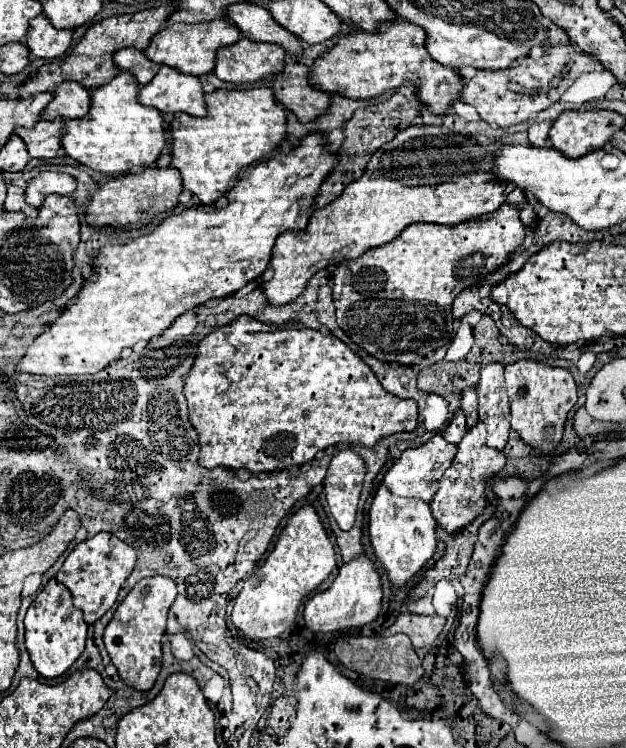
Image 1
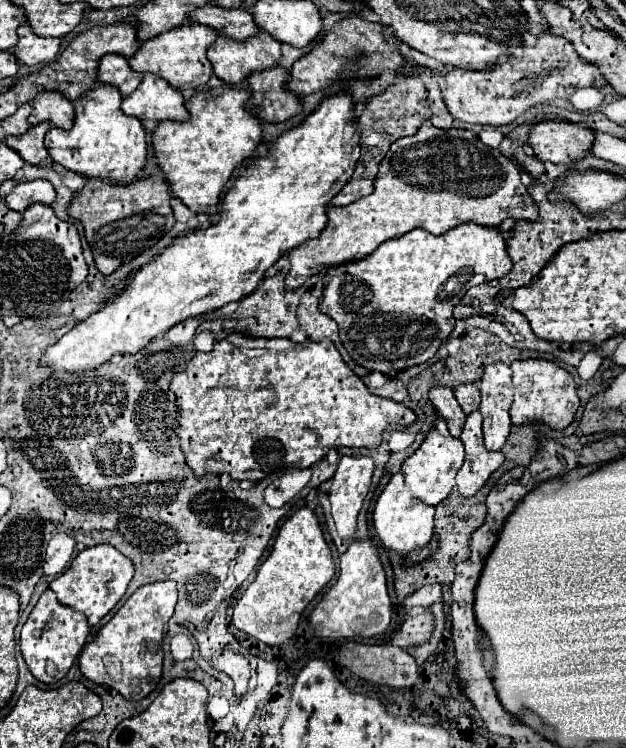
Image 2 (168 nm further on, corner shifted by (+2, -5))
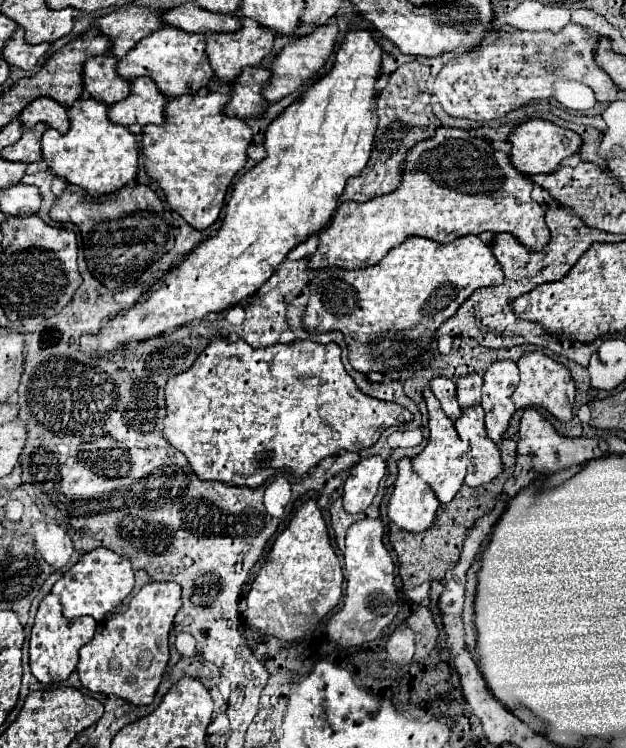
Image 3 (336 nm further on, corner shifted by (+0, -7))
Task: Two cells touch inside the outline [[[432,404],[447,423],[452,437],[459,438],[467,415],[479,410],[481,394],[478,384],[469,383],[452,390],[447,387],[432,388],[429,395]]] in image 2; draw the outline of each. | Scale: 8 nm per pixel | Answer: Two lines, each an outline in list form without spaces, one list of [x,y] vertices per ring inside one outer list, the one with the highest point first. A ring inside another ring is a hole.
[[[469,383],[462,385],[454,390],[454,393],[462,412],[464,412],[466,416],[479,410],[481,394],[478,384]]]
[[[443,386],[432,388],[429,397],[437,414],[443,417],[443,421],[447,423],[450,435],[459,438],[467,416],[462,412],[454,390]]]

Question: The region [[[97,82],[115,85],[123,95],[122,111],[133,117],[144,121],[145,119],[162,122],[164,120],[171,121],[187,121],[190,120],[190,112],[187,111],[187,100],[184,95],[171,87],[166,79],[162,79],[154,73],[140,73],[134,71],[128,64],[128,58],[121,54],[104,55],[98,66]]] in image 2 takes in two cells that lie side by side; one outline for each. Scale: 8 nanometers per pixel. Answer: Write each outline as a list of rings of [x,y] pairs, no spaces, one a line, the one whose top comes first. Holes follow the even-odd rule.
[[[121,54],[104,55],[98,66],[97,82],[115,85],[123,97],[133,94],[142,78],[143,73],[134,71]]]
[[[143,73],[142,81],[134,93],[123,97],[122,111],[144,121],[145,119],[162,122],[190,120],[187,100],[184,95],[171,87],[166,79],[154,73]]]

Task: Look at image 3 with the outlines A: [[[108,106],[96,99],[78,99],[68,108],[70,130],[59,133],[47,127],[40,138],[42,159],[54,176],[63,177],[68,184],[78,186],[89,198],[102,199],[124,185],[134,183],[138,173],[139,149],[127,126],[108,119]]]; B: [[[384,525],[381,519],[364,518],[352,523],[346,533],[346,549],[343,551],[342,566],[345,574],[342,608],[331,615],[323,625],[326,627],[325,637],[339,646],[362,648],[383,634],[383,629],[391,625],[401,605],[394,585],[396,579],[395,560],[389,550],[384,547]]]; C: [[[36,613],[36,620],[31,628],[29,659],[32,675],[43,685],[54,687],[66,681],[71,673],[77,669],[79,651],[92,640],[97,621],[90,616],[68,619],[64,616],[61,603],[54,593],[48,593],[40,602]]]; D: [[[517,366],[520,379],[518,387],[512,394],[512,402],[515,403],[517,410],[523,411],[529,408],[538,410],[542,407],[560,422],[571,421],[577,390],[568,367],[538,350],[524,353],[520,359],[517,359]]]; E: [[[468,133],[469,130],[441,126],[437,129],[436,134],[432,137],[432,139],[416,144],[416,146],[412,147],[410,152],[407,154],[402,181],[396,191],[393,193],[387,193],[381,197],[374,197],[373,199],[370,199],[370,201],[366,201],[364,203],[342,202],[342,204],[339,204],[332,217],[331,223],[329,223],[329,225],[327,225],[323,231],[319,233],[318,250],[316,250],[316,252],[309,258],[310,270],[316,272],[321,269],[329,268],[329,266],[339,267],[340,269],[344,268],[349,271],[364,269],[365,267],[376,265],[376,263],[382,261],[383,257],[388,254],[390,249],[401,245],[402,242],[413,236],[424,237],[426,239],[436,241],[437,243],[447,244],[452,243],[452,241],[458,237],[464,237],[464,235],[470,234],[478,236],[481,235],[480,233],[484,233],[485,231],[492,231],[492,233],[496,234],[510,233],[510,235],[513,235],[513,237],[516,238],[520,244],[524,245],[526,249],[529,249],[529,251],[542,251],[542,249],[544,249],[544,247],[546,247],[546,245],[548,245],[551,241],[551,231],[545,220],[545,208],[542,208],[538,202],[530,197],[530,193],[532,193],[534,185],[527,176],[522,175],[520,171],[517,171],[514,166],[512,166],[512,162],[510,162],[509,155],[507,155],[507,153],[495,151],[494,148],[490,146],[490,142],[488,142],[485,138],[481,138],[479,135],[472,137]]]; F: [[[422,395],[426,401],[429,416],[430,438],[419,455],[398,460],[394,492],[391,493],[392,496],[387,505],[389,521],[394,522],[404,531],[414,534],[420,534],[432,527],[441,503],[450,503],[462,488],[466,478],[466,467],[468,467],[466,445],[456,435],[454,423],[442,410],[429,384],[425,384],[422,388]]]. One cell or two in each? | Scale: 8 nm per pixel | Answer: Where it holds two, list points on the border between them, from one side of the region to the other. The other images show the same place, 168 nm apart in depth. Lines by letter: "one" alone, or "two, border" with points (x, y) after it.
A: one
B: one
C: one
D: one
E: one
F: two, border (414, 457), (412, 459), (412, 469), (432, 489), (440, 503)

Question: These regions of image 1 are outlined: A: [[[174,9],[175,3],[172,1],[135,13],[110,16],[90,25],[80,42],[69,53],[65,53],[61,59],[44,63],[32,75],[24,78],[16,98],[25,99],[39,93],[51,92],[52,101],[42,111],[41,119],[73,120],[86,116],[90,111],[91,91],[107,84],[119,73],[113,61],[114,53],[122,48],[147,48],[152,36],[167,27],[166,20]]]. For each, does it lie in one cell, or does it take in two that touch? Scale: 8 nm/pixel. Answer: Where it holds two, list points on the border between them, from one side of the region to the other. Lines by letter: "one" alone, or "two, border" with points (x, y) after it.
A: two, border (90, 91), (76, 81), (67, 80), (58, 83), (52, 89), (53, 92)

